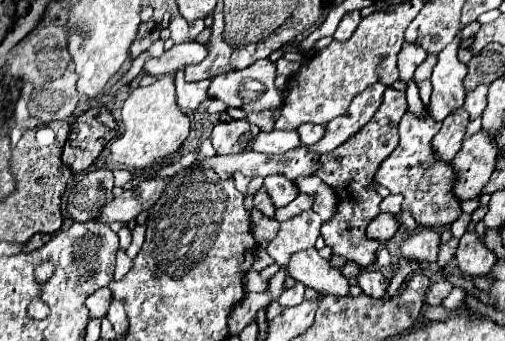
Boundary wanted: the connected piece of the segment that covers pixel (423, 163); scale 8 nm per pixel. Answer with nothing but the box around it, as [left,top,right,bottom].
[375,111,461,227]

